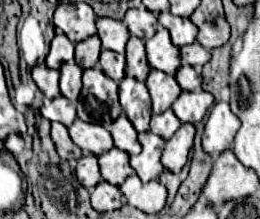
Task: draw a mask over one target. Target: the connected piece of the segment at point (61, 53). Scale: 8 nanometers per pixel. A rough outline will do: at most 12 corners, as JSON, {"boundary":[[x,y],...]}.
{"boundary":[[63,33],[51,41],[47,67],[73,61],[73,47]]}

